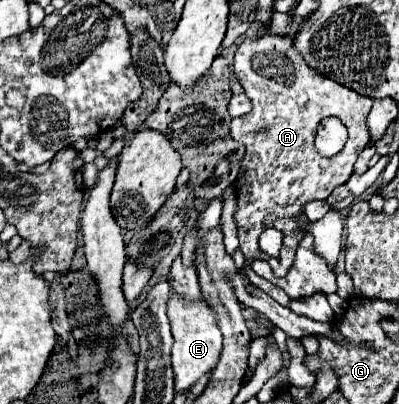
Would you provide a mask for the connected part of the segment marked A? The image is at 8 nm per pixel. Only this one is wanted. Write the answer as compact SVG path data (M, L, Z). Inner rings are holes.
M263 35L263 37L247 37L235 51L233 73L237 81L243 85L245 95L251 99L251 113L237 117L231 121L231 137L245 145L245 157L241 161L241 171L235 181L237 189L237 231L239 231L239 247L245 255L245 271L249 281L273 297L279 305L287 307L289 297L283 289L273 283L259 279L251 271L253 259L269 261L275 277L285 277L299 239L303 235L297 233L299 227L295 217L303 211L307 201L327 199L335 187L343 185L353 173L353 163L359 153L369 145L371 135L367 127L367 115L371 111L373 99L363 97L319 73L303 63L303 57L295 53L289 37ZM323 117L337 117L349 129L349 139L345 147L333 155L323 157L317 153L313 139L317 133L317 125ZM275 227L283 233L283 247L279 257L269 257L257 245L259 235L267 229Z

